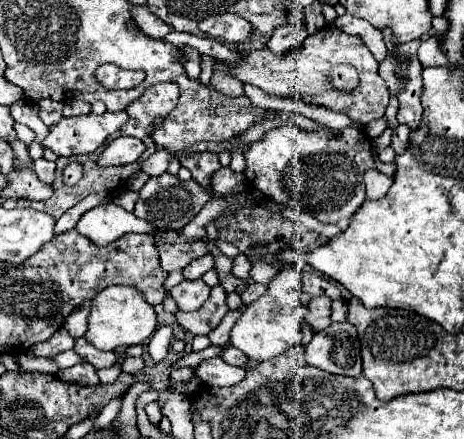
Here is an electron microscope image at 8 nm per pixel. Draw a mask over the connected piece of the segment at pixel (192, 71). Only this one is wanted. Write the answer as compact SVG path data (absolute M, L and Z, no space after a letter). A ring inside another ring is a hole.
M182 47L182 51L188 55L188 61L184 65L186 73L190 79L198 79L200 77L200 53L192 47Z

